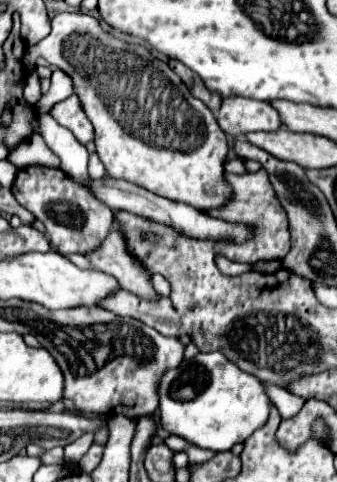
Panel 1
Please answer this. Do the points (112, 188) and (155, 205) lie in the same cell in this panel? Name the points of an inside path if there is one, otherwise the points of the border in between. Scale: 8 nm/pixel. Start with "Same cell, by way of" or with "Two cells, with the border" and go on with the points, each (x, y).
Same cell, by way of (132, 201)

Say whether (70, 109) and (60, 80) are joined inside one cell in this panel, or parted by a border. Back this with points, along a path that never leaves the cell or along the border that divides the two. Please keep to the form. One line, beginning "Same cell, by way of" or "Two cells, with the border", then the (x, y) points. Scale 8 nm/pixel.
Two cells, with the border (49, 113), (49, 110), (56, 103), (74, 94)

